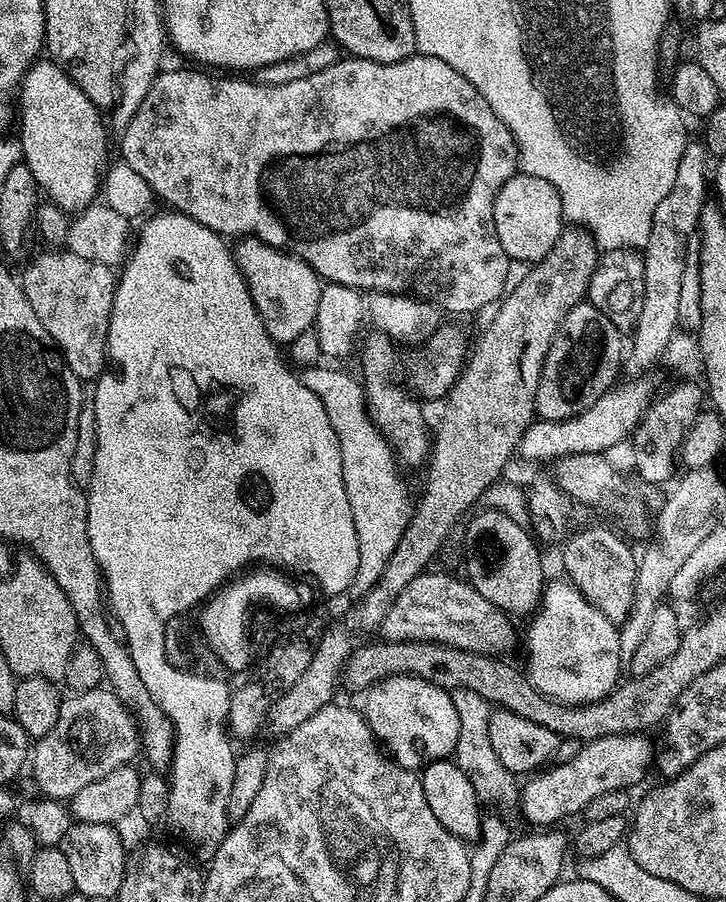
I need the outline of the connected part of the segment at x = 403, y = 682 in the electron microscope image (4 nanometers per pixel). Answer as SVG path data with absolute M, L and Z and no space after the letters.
M395 675L383 677L370 685L362 698L364 698L364 708L362 707L364 721L370 726L384 751L403 768L420 770L425 764L435 760L447 760L455 753L458 742L458 712L454 710L449 689L442 688L432 681L423 680L422 677Z

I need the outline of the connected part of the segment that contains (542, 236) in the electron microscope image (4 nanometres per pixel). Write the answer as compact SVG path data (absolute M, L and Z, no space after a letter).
M517 174L505 182L502 190L498 190L492 211L492 229L498 234L498 242L502 242L502 250L506 250L509 261L535 262L541 260L550 252L554 242L558 242L558 238L565 227L566 221L560 195L542 178Z

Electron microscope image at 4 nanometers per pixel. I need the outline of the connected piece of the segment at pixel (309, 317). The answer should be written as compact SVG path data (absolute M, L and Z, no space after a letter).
M255 236L237 239L234 244L236 265L250 290L250 298L266 326L266 334L278 346L292 344L303 332L313 331L322 287L320 276L302 258L282 248L271 248Z

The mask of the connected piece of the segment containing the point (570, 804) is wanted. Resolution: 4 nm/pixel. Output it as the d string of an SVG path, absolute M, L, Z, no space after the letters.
M614 732L607 736L599 736L596 740L589 740L581 743L580 748L569 760L564 760L561 764L553 763L545 767L539 774L533 775L528 785L521 787L518 792L518 808L524 811L524 816L532 826L556 826L559 820L564 820L567 816L572 816L575 812L583 810L587 804L595 802L599 796L608 796L611 792L616 792L619 788L628 788L631 784L636 784L644 775L648 768L654 764L654 744L647 740L647 735L637 732Z

